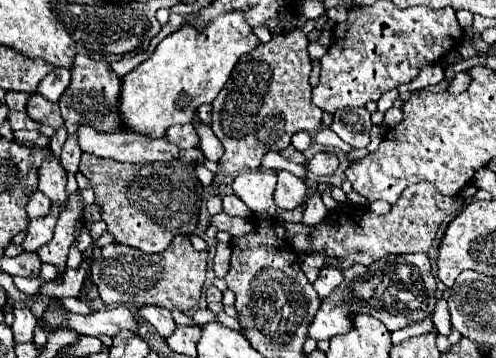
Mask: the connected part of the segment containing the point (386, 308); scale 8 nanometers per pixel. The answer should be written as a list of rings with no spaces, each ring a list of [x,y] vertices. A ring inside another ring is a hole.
[[[427,253],[389,255],[371,265],[353,265],[343,269],[343,277],[343,283],[321,303],[315,319],[311,321],[307,337],[325,341],[333,335],[347,333],[351,327],[351,317],[355,313],[369,313],[377,317],[389,331],[417,325],[433,315],[437,297]]]

